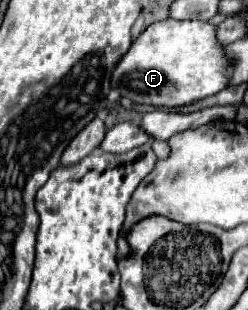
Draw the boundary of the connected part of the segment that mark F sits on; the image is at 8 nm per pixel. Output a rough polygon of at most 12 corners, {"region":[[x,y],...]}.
{"region":[[206,20],[150,24],[112,88],[188,106],[228,88],[232,60]]}

